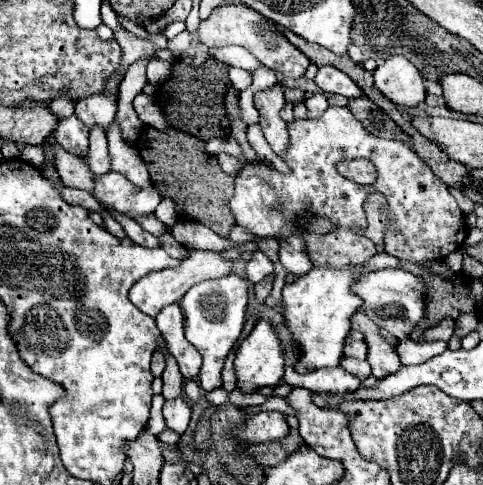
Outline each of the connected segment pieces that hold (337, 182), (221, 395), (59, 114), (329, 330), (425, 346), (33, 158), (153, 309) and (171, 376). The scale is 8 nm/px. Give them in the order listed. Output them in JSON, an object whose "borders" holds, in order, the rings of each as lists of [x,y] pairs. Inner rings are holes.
{"borders":[[[[330,106],[318,120],[296,120],[288,124],[288,132],[290,146],[284,162],[292,168],[292,174],[282,174],[268,164],[246,164],[238,172],[236,192],[230,200],[236,224],[262,238],[300,232],[306,238],[308,256],[314,266],[364,264],[376,254],[376,246],[368,238],[350,232],[350,228],[366,228],[364,198],[372,192],[382,192],[390,218],[390,228],[384,232],[386,254],[408,262],[440,262],[450,252],[462,248],[466,222],[458,202],[450,196],[448,186],[408,144],[372,136],[348,108],[338,106]],[[360,156],[368,158],[378,170],[378,180],[370,186],[350,182],[336,172],[336,162]],[[304,216],[326,216],[338,228],[328,236],[318,236],[300,226]]],[[[218,388],[214,392],[206,392],[206,400],[210,406],[222,406],[228,400],[228,392],[224,388]]],[[[60,96],[60,98],[56,98],[56,100],[50,104],[50,112],[54,112],[58,120],[68,118],[68,116],[74,114],[74,102],[68,100],[66,96]]],[[[362,266],[346,268],[312,268],[308,274],[290,282],[282,290],[284,324],[292,340],[298,344],[300,360],[294,364],[296,372],[312,372],[324,366],[338,366],[342,358],[344,338],[350,332],[350,316],[362,308],[362,300],[350,292],[352,282],[362,276]]],[[[408,338],[408,340],[398,342],[398,346],[396,346],[396,354],[398,354],[402,364],[420,364],[420,362],[426,362],[428,358],[437,356],[444,350],[446,350],[446,342],[440,342],[440,340],[412,342]]],[[[24,146],[22,148],[22,160],[26,160],[32,166],[42,166],[44,164],[44,150],[42,150],[42,146]]],[[[194,250],[194,252],[190,254],[190,258],[182,260],[178,266],[166,268],[166,270],[160,270],[160,272],[152,272],[152,274],[140,278],[140,280],[130,288],[130,302],[132,302],[140,312],[144,312],[144,314],[148,314],[148,316],[156,316],[164,306],[178,302],[190,286],[194,286],[194,284],[198,284],[198,282],[202,282],[202,280],[228,276],[232,266],[234,266],[234,262],[224,260],[220,252]]],[[[160,348],[160,352],[164,352],[166,356],[166,370],[162,374],[162,380],[164,380],[164,388],[162,388],[162,396],[168,400],[168,398],[178,398],[184,394],[182,390],[182,374],[178,370],[178,364],[176,360],[172,358],[172,354],[166,350],[166,348]]]]}

